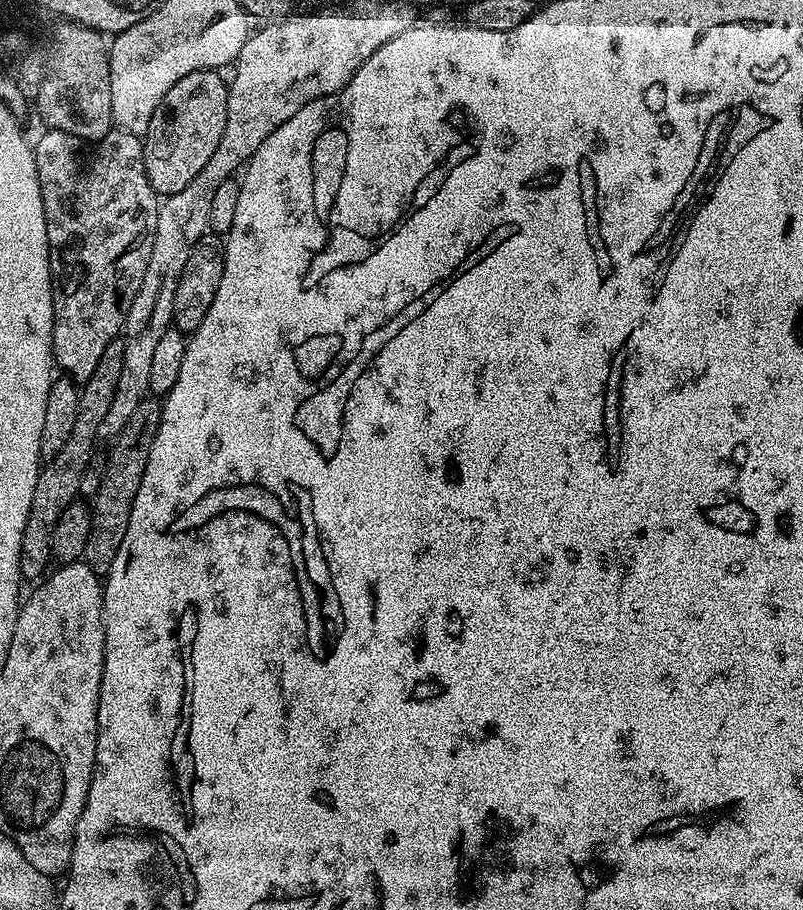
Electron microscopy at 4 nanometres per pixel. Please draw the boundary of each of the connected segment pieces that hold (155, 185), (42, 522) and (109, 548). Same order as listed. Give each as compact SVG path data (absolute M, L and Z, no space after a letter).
M203 68L186 74L186 78L178 78L170 90L158 102L154 114L150 118L148 131L144 133L144 161L146 162L146 178L150 178L150 186L157 196L167 198L178 194L178 190L186 190L198 174L202 174L202 166L210 162L218 142L222 142L222 134L226 130L226 106L228 105L228 84L219 71Z
M117 338L106 346L105 353L98 360L97 369L90 378L83 381L79 394L77 421L74 422L66 443L54 458L45 461L40 469L38 482L34 486L30 514L27 515L27 526L23 530L22 550L20 554L52 557L53 526L57 524L66 506L75 503L86 470L90 464L96 440L99 439L100 426L110 403L114 400L114 391L122 374L122 358L125 357L123 339Z
M145 400L140 403L113 443L115 446L108 456L102 480L94 502L92 501L90 538L82 557L83 563L90 565L91 568L97 570L111 568L122 539L126 536L130 510L133 509L134 498L138 494L142 476L145 473L146 462L149 461L149 452L153 448L154 438L160 428L161 407L159 401Z

